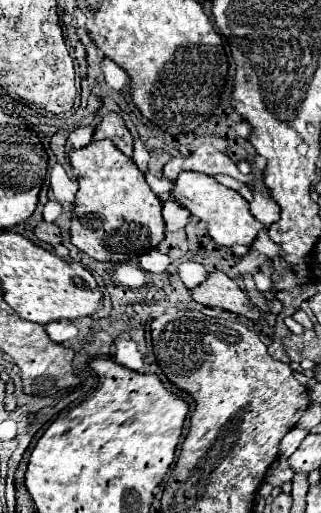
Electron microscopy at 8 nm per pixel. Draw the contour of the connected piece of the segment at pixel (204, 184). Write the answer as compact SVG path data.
M184 171L178 175L178 179L174 181L174 191L172 197L186 209L190 209L192 215L196 215L200 221L204 221L208 225L208 233L210 237L222 245L222 247L232 247L232 245L252 245L252 241L258 237L258 233L264 229L264 225L252 217L250 209L248 209L248 201L220 185L214 177L208 177L204 173L194 173L194 171Z

